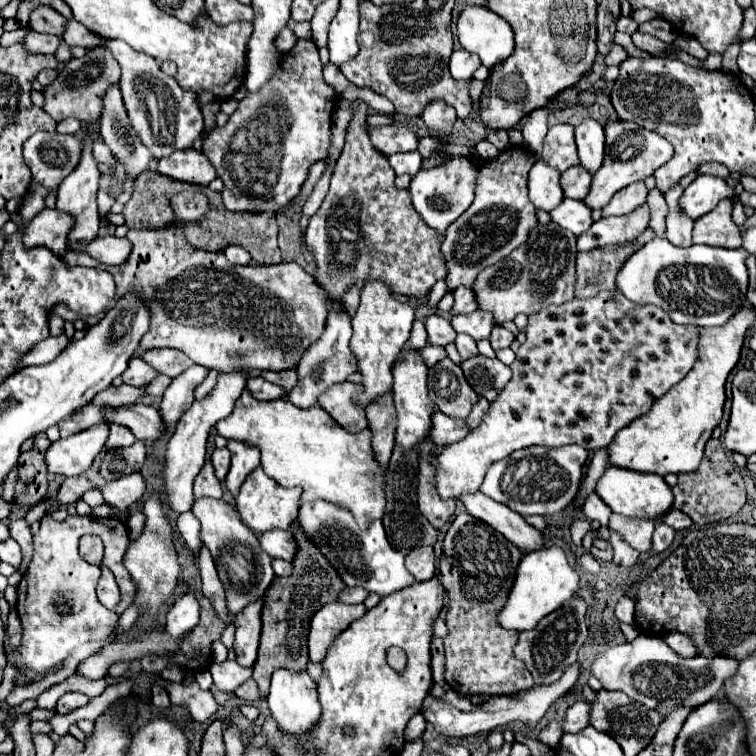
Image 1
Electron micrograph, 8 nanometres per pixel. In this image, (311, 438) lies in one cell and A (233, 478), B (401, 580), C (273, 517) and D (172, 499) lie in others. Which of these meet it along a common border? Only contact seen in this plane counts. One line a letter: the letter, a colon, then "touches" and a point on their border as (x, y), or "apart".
A: touches (250, 446)
B: touches (343, 507)
C: touches (281, 484)
D: touches (232, 409)

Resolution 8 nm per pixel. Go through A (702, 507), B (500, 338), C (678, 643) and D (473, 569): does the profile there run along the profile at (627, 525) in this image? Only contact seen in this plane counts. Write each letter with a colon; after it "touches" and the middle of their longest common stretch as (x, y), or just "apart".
A: apart
B: apart
C: apart
D: apart

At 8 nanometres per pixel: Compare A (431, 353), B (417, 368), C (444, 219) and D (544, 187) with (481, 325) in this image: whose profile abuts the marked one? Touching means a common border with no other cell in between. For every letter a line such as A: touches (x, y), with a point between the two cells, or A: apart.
A: apart
B: apart
C: apart
D: apart

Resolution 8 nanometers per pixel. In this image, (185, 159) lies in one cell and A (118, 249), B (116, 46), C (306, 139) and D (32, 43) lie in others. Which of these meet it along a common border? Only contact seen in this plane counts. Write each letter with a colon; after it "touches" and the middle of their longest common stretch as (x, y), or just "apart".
A: apart
B: touches (173, 152)
C: touches (210, 161)
D: apart

